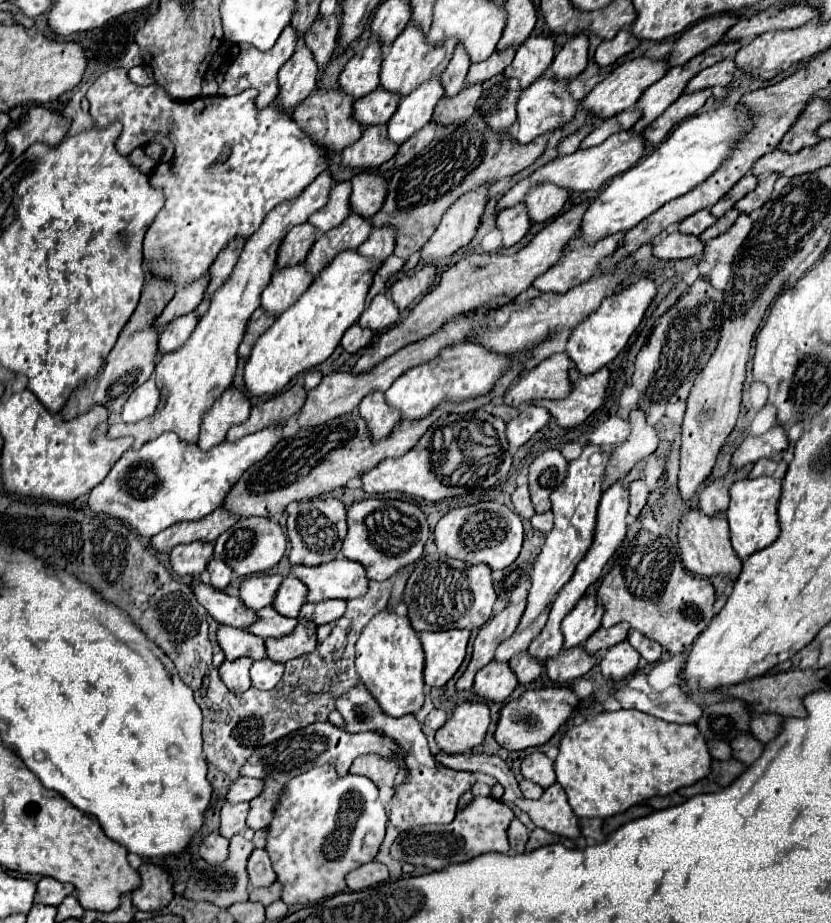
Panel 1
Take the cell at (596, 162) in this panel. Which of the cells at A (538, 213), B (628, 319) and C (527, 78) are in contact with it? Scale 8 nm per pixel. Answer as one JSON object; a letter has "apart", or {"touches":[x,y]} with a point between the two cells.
{"A":{"touches":[543,182]},"B":"apart","C":"apart"}

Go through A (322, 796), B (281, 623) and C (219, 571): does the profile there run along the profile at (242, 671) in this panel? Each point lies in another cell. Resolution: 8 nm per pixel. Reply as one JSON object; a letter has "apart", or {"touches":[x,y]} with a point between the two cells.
{"A":"apart","B":"apart","C":"apart"}

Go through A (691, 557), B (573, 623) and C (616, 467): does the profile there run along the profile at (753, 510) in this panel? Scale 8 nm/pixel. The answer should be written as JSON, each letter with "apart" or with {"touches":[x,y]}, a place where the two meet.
{"A":{"touches":[730,539]},"B":"apart","C":"apart"}

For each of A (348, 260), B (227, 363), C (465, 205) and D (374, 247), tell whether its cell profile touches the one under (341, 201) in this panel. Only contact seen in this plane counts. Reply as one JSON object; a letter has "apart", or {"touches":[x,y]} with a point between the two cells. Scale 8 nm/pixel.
{"A":"apart","B":{"touches":[323,204]},"C":"apart","D":"apart"}

